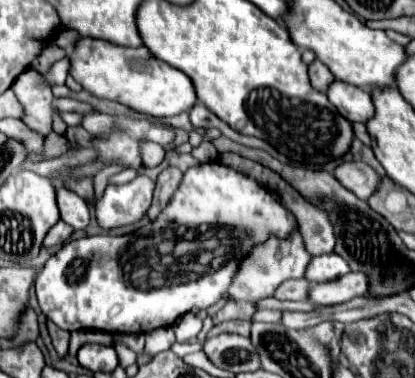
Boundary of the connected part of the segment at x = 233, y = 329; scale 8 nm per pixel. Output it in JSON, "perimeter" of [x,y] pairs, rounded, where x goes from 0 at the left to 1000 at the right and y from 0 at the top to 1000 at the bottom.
{"perimeter":[[[545,849],[545,854],[530,854],[530,860],[516,860],[511,876],[501,881],[501,892],[516,892],[516,886],[530,886],[530,881],[573,881],[573,886],[588,886],[588,892],[602,889],[605,854],[598,849]]]}

